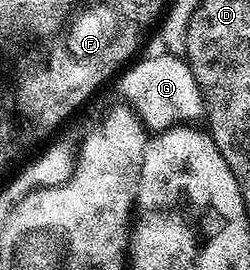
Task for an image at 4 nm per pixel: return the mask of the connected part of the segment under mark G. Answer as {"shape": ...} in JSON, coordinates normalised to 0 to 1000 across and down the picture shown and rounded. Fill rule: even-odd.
{"shape":[[[664,196],[632,200],[604,204],[560,233],[528,230],[472,281],[480,330],[516,367],[508,374],[540,419],[568,441],[576,470],[604,493],[744,459],[776,444],[764,441],[776,426],[816,422],[812,363],[744,215]]]}

